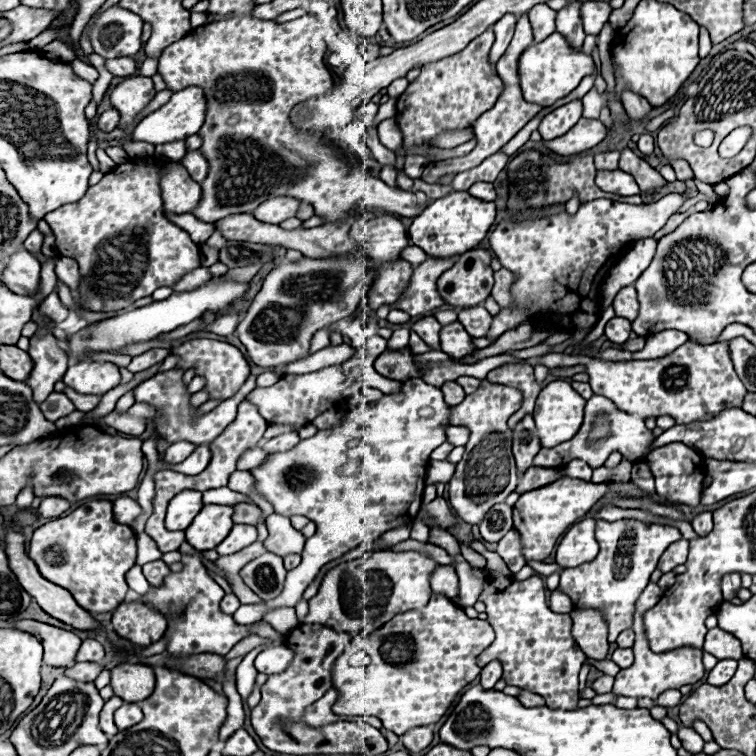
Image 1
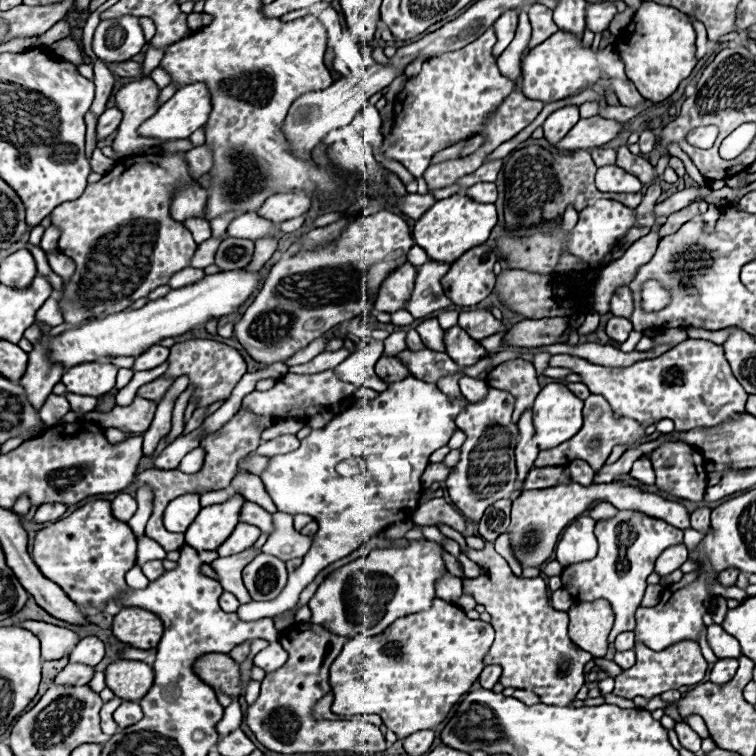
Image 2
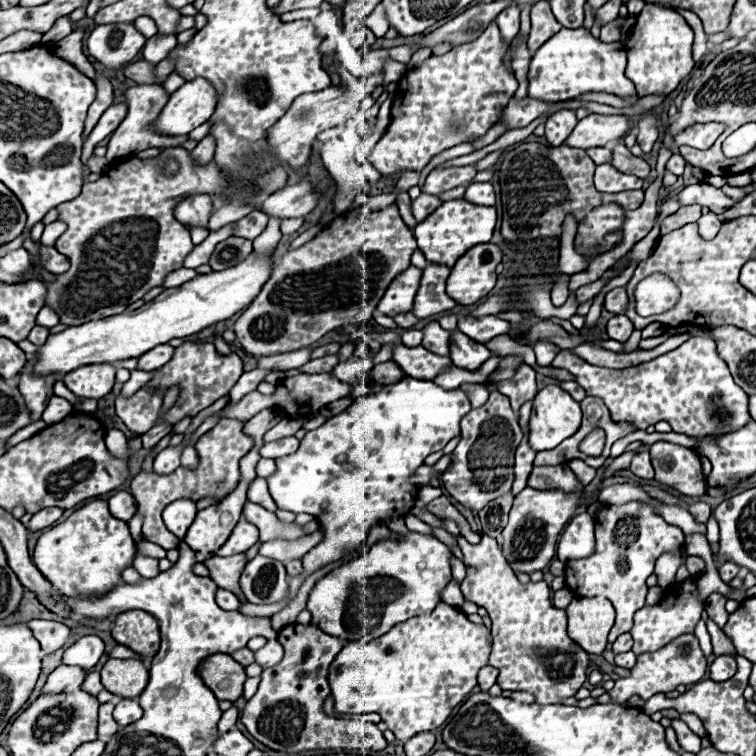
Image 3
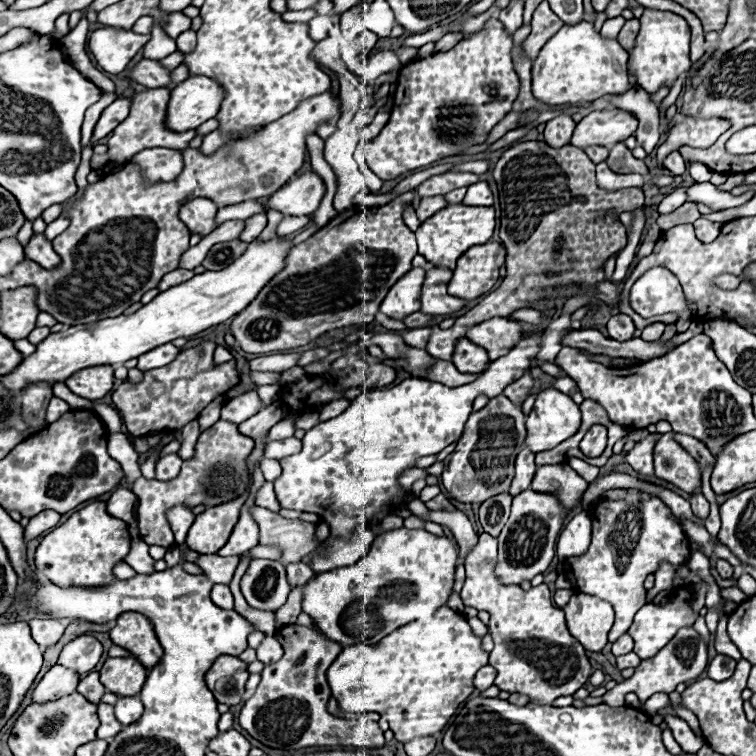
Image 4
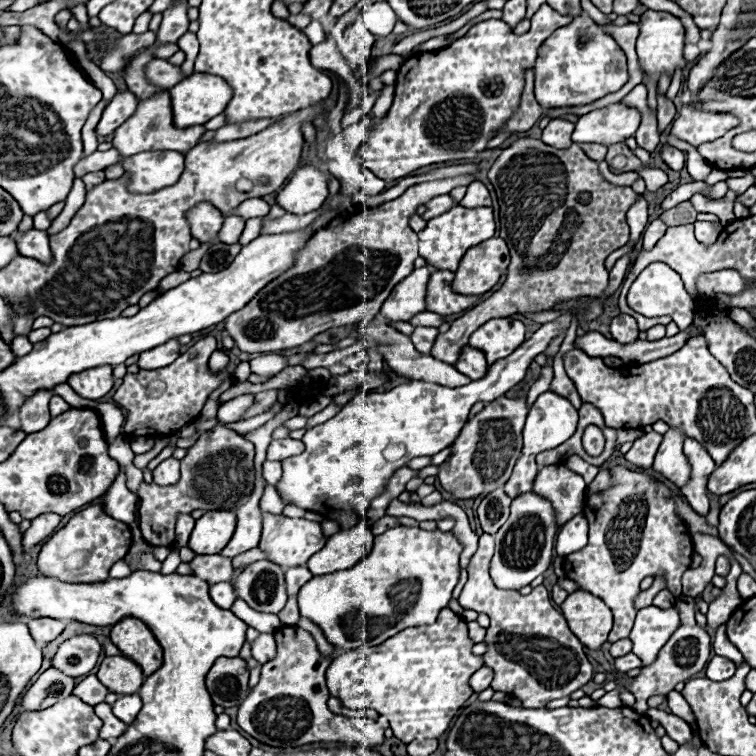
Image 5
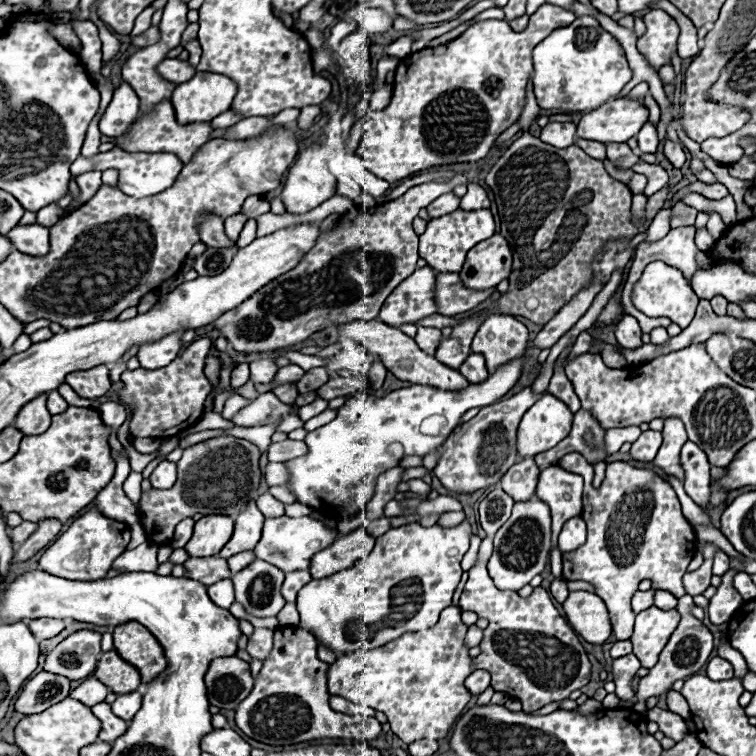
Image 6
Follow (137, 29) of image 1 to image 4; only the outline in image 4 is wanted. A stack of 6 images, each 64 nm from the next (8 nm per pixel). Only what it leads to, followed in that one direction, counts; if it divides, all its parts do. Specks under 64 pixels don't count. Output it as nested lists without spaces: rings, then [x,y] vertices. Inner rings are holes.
[[[106,26],[92,32],[88,48],[96,56],[96,62],[104,72],[118,74],[128,66],[128,62],[138,54],[138,50],[148,44],[148,40],[150,34],[134,34],[132,30]]]

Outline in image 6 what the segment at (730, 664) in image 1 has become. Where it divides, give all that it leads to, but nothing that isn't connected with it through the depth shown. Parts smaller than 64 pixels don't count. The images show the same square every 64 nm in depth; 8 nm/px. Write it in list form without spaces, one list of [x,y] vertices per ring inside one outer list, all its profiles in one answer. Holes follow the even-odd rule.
[[[716,656],[708,662],[706,674],[710,680],[730,680],[732,678],[732,664],[728,660]]]

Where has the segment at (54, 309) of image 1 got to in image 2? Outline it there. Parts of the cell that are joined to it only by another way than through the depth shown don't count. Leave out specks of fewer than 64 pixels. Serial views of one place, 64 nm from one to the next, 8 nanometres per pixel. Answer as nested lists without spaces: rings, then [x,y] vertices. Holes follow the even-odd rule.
[[[50,296],[50,298],[42,304],[42,308],[36,312],[36,320],[38,320],[38,322],[44,322],[44,324],[48,324],[48,326],[58,326],[58,324],[64,322],[62,312],[60,312],[60,308],[58,308],[58,302],[56,302],[52,296]]]

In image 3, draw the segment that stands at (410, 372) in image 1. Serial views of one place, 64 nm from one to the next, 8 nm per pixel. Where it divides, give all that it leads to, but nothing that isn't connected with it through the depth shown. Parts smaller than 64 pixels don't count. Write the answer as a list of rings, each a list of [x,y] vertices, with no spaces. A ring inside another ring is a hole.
[[[392,360],[390,362],[382,362],[382,364],[376,364],[372,370],[370,370],[370,382],[372,384],[378,384],[378,386],[384,386],[384,384],[394,384],[396,380],[402,378],[402,370],[398,368],[398,364],[394,364]]]

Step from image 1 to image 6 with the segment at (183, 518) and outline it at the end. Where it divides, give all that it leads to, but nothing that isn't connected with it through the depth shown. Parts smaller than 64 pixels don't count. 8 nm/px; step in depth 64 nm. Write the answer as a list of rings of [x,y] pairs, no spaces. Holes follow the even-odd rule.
[[[192,518],[182,520],[182,522],[176,526],[176,532],[174,532],[174,538],[172,538],[170,546],[172,546],[172,548],[184,548],[186,542],[190,540],[190,536],[192,536],[192,528],[194,528],[194,520],[192,520]]]

